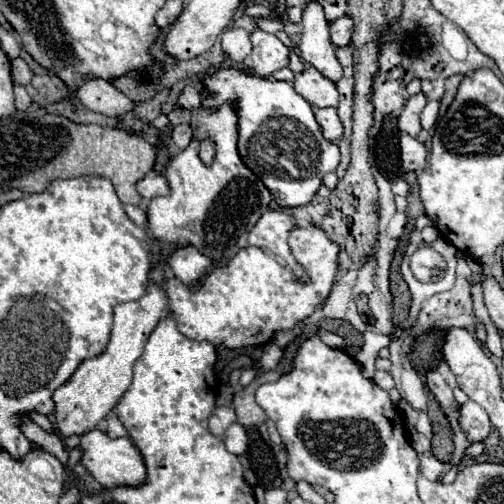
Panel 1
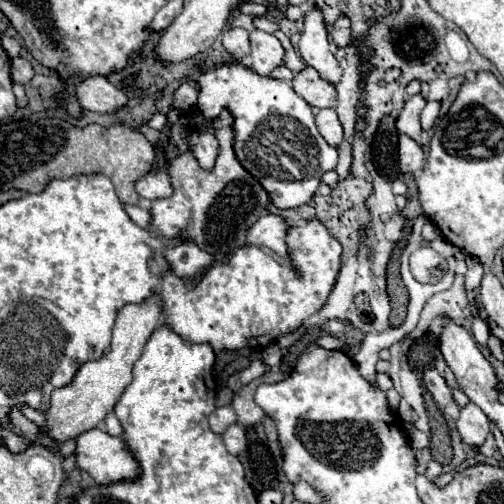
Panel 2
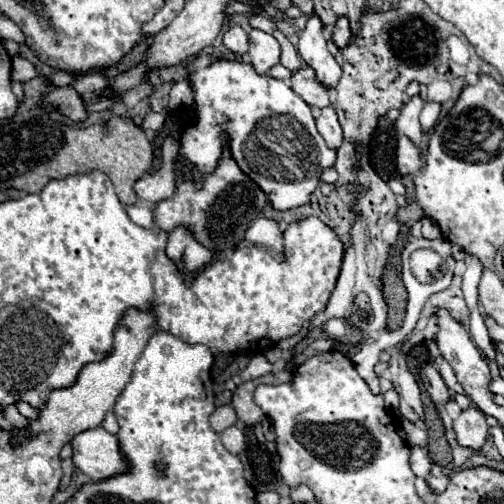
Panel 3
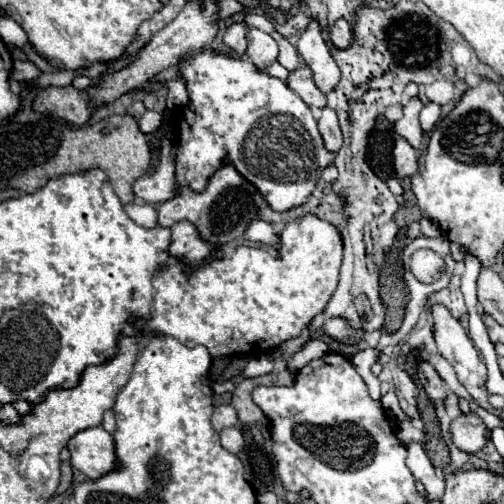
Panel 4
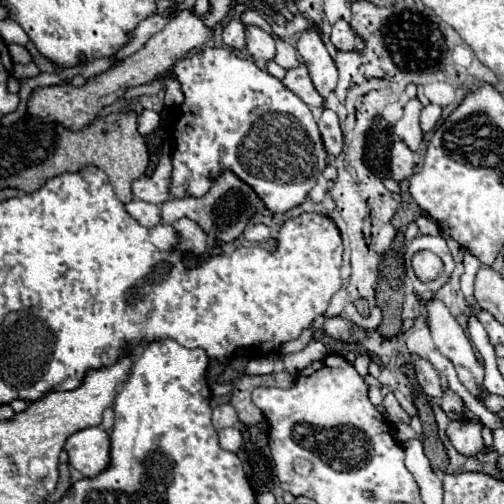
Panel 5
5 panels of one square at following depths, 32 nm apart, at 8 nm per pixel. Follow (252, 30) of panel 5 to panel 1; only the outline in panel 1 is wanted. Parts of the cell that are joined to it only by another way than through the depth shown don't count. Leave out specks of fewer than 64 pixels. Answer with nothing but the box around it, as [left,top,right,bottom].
[250,30,292,78]

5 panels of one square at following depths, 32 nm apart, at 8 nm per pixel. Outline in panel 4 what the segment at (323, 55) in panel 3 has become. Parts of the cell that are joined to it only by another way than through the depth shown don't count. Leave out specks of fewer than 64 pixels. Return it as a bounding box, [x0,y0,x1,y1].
[298,18,340,92]

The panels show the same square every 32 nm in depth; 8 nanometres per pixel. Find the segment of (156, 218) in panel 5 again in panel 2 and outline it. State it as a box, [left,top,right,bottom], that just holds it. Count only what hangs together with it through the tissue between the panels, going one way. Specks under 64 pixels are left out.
[124,206,150,228]

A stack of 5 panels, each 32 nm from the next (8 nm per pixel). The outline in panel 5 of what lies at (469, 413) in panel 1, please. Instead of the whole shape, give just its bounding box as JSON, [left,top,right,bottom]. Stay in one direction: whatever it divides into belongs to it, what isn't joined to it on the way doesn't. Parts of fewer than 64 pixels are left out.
[446,416,484,456]

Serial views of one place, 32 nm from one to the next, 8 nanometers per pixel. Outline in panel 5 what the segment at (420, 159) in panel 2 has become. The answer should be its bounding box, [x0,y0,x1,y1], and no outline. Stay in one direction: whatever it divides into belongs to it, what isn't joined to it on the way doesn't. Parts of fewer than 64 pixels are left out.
[392,142,414,182]

